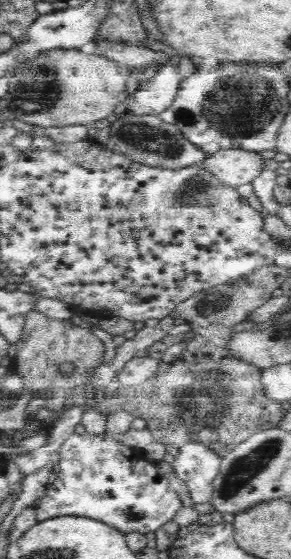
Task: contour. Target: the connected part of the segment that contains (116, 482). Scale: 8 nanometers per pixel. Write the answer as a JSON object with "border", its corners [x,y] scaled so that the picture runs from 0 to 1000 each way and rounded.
{"border":[[[254,775],[203,812],[210,843],[182,852],[155,884],[124,896],[131,934],[186,921],[271,921],[344,930],[419,953],[502,955],[591,932],[625,905],[553,832],[474,821],[457,801],[388,789],[364,776]]]}

